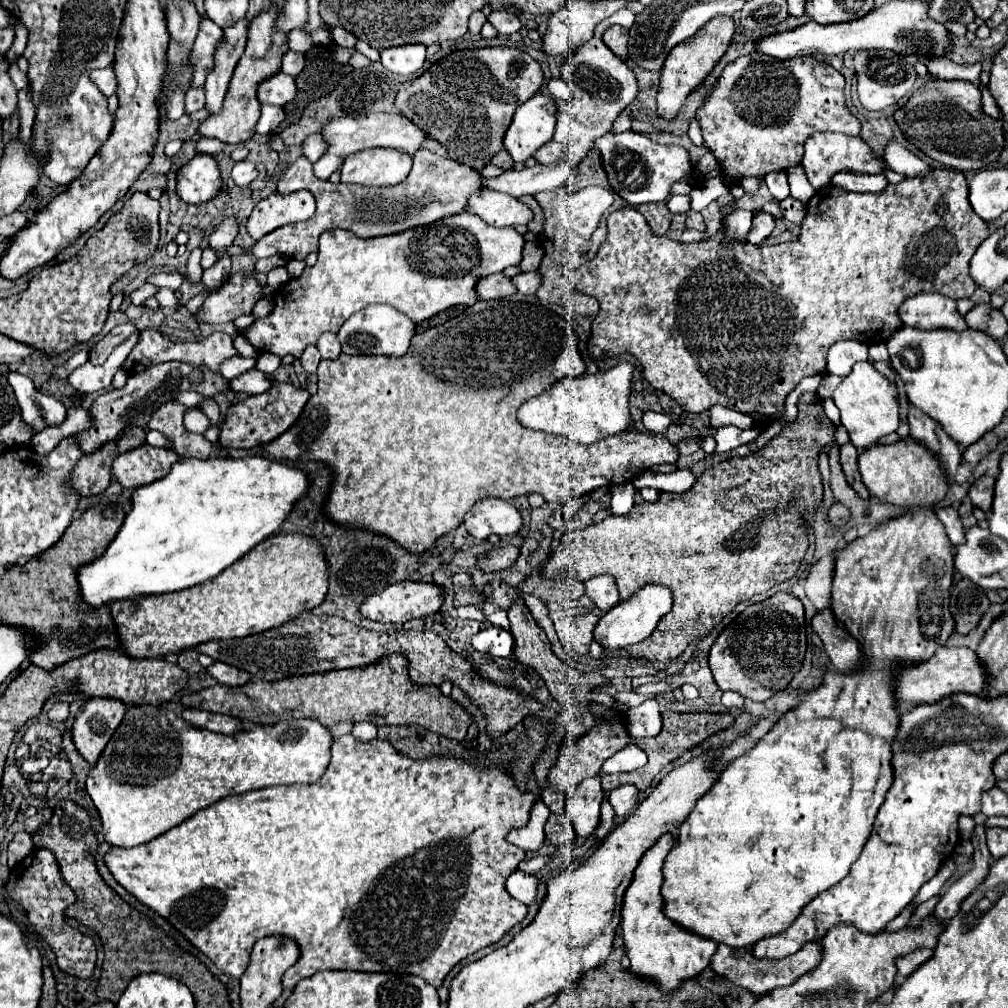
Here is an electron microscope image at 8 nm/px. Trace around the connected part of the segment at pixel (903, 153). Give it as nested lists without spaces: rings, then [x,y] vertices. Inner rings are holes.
[[[890,141],[884,149],[884,159],[886,163],[896,171],[906,177],[924,177],[930,173],[930,165],[918,159],[914,153],[910,153],[904,145]]]

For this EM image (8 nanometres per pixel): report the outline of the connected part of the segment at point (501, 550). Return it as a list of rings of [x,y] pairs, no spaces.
[[[506,545],[506,547],[494,547],[492,551],[484,553],[478,559],[478,567],[484,573],[496,573],[496,571],[504,571],[510,569],[518,559],[518,547],[514,545]]]

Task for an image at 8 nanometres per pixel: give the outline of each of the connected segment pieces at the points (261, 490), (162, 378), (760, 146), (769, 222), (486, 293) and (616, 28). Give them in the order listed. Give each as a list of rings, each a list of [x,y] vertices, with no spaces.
[[[246,455],[238,459],[178,459],[168,475],[150,485],[134,489],[132,511],[126,515],[116,539],[108,545],[106,553],[100,559],[80,567],[78,581],[84,603],[100,607],[102,603],[118,599],[172,593],[216,577],[220,571],[230,567],[258,543],[274,535],[292,513],[294,503],[308,495],[310,485],[312,483],[306,471],[288,467],[280,461],[272,461],[260,455]]]
[[[172,361],[172,363],[160,363],[160,365],[152,365],[146,371],[138,373],[138,375],[130,375],[128,383],[122,389],[110,391],[110,393],[102,393],[100,397],[96,397],[90,415],[94,417],[94,427],[90,431],[78,433],[78,441],[84,453],[94,453],[102,443],[112,441],[118,437],[122,425],[136,425],[136,427],[146,427],[146,423],[150,421],[152,413],[164,405],[166,401],[170,401],[170,397],[182,393],[182,391],[196,391],[200,395],[212,397],[216,393],[228,391],[228,381],[222,375],[216,375],[214,371],[208,369],[200,369],[200,367],[192,367],[190,363],[180,363],[180,361]]]
[[[750,53],[750,55],[742,55],[736,61],[732,61],[730,65],[724,67],[724,71],[720,73],[720,77],[716,79],[716,83],[710,87],[708,95],[704,97],[704,103],[700,105],[700,111],[696,111],[696,119],[702,127],[702,135],[704,135],[704,143],[706,147],[716,155],[720,169],[724,171],[724,175],[732,181],[736,181],[740,175],[744,177],[764,177],[770,171],[784,171],[790,165],[798,165],[800,163],[800,155],[802,155],[802,145],[806,141],[808,135],[812,135],[814,131],[838,131],[844,135],[858,135],[860,133],[860,123],[854,119],[854,115],[850,115],[846,103],[844,103],[844,77],[828,63],[818,61],[816,57],[796,57],[796,59],[772,59],[768,55],[760,55],[760,53]]]
[[[756,211],[752,217],[752,227],[748,231],[748,243],[752,245],[760,245],[776,227],[776,221],[770,213],[764,211]]]
[[[502,273],[488,275],[488,277],[480,279],[478,285],[476,285],[478,299],[502,299],[502,297],[508,297],[508,295],[514,295],[514,293],[516,293],[516,287]]]
[[[610,25],[604,35],[602,35],[602,41],[610,47],[610,51],[614,55],[618,55],[620,59],[624,59],[628,55],[628,49],[626,49],[626,43],[628,43],[628,29],[620,27],[620,25]]]

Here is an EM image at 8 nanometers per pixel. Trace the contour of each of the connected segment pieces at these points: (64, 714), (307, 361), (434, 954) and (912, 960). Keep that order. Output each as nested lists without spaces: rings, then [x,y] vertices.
[[[65,702],[55,704],[48,712],[48,718],[55,722],[64,722],[69,716],[69,705]]]
[[[310,345],[310,347],[306,347],[304,349],[304,353],[302,353],[302,357],[300,357],[300,363],[302,363],[302,369],[306,371],[306,373],[316,373],[316,367],[318,367],[318,363],[320,363],[320,355],[318,355],[318,349],[316,349],[316,345]]]
[[[342,735],[332,743],[332,759],[320,781],[312,785],[278,785],[256,789],[250,793],[230,795],[214,805],[198,811],[184,823],[170,829],[166,835],[152,839],[146,845],[132,849],[112,847],[104,857],[114,879],[130,891],[140,903],[148,905],[152,911],[166,917],[192,945],[196,945],[204,955],[216,963],[216,967],[230,975],[242,977],[250,963],[250,951],[260,937],[268,935],[288,935],[300,945],[300,959],[290,967],[282,983],[284,987],[296,987],[298,981],[312,977],[324,969],[350,969],[350,971],[380,971],[380,973],[412,973],[426,979],[430,985],[440,987],[448,971],[462,961],[464,957],[496,943],[506,931],[520,923],[526,915],[526,905],[510,897],[504,883],[516,871],[518,863],[526,853],[506,841],[506,835],[512,829],[524,827],[530,821],[532,807],[540,801],[536,793],[520,791],[514,783],[510,767],[506,765],[480,765],[478,761],[460,759],[454,755],[430,755],[426,759],[414,761],[402,755],[384,739],[358,741],[352,735]]]
[[[920,947],[918,951],[912,951],[908,955],[902,955],[900,959],[896,959],[896,967],[898,967],[898,975],[900,977],[908,977],[912,971],[916,971],[916,967],[920,967],[924,961],[928,961],[932,957],[932,949],[924,949]]]

